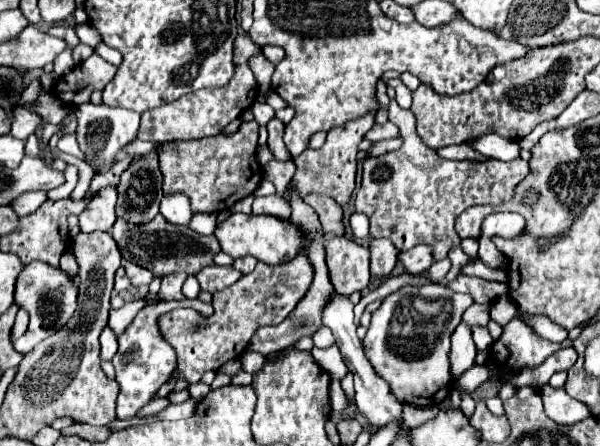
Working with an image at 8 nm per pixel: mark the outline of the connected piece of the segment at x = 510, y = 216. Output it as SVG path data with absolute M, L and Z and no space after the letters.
M500 212L489 214L483 220L481 226L481 236L505 236L505 238L513 238L519 236L523 232L523 218L521 215L513 212Z

